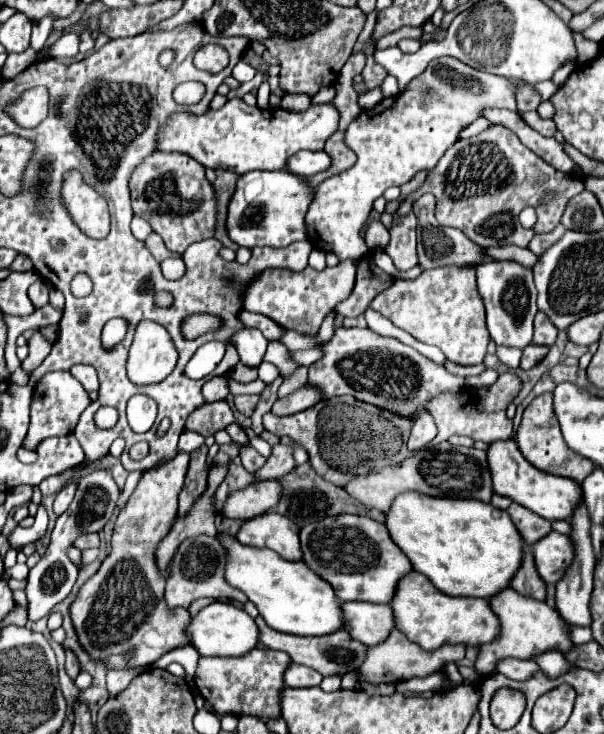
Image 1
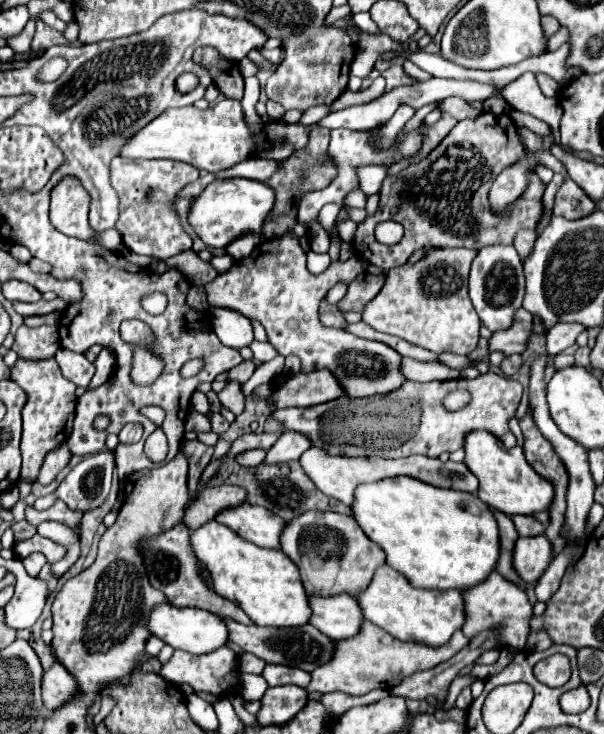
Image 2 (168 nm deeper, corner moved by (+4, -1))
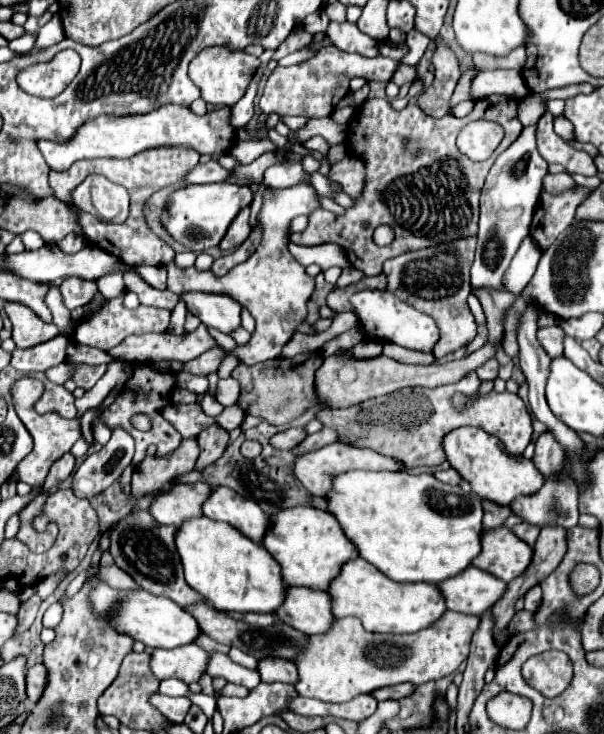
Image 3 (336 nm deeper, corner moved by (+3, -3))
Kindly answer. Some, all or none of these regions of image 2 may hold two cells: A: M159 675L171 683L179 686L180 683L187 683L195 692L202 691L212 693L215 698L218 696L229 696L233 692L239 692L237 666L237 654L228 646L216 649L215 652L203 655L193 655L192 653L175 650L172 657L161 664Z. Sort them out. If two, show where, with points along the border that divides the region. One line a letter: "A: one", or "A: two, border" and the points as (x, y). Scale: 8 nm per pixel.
A: one

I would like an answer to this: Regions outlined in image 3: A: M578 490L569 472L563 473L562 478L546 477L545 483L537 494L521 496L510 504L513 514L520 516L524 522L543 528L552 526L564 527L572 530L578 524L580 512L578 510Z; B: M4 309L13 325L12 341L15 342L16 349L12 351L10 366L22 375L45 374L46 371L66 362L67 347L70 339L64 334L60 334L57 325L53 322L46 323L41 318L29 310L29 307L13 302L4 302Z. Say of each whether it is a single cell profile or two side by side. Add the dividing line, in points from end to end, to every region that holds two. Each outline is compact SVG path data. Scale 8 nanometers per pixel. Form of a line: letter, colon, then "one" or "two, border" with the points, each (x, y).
A: one
B: two, border (59, 334), (28, 348), (16, 348)

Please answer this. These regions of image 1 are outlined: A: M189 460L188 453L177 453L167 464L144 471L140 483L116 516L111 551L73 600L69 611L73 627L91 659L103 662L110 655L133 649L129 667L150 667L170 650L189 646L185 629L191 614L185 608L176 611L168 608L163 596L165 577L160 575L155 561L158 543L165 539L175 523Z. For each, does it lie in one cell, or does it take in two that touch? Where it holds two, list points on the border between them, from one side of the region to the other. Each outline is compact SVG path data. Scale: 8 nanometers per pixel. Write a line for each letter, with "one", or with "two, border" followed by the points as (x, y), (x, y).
A: one

